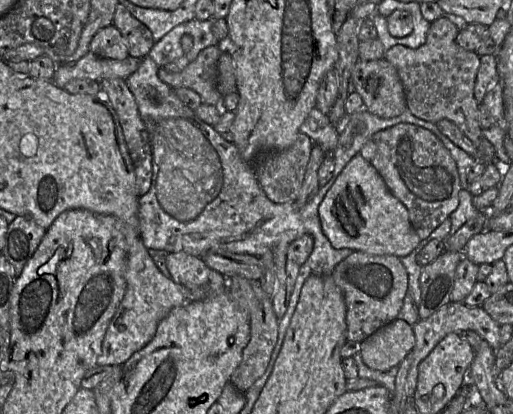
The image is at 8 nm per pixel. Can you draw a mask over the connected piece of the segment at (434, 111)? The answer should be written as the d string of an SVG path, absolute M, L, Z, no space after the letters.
M442 16L431 23L422 46L412 49L395 45L385 52L384 58L396 68L404 87L407 109L414 116L433 123L442 119L453 122L472 141L484 159L483 163L494 163L496 151L482 133L478 118L479 103L474 97L481 56L456 43L459 31L455 23Z

